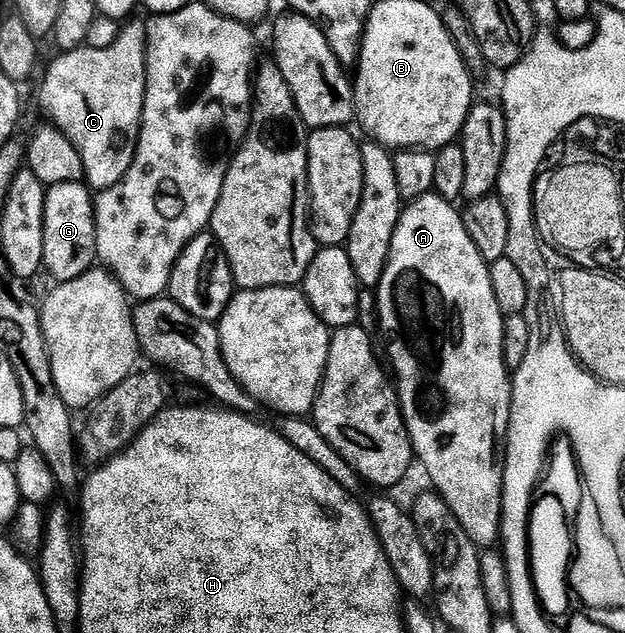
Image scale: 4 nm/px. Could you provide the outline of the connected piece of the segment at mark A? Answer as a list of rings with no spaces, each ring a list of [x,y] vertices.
[[[433,191],[422,195],[416,201],[407,202],[403,206],[400,218],[396,224],[396,230],[392,236],[392,244],[386,249],[386,264],[383,273],[378,278],[380,284],[380,306],[378,307],[378,317],[388,317],[392,313],[392,321],[400,325],[400,317],[404,317],[404,325],[412,329],[412,333],[404,333],[404,341],[412,345],[412,349],[407,349],[403,354],[406,357],[420,357],[420,365],[405,364],[404,374],[398,381],[400,412],[404,415],[404,426],[408,429],[408,434],[412,440],[412,447],[415,456],[424,464],[424,469],[428,472],[428,477],[432,480],[431,488],[439,493],[440,498],[450,507],[450,511],[458,519],[462,531],[470,535],[470,539],[477,547],[492,547],[497,544],[502,533],[502,498],[504,496],[504,485],[502,482],[502,469],[498,464],[498,449],[496,453],[496,408],[500,405],[500,400],[507,398],[510,393],[510,368],[504,362],[504,321],[506,315],[500,310],[498,299],[494,295],[494,283],[492,282],[492,270],[489,262],[484,260],[480,253],[476,240],[468,233],[468,228],[464,225],[461,210],[455,209],[456,205],[451,200],[441,197],[439,193]]]

